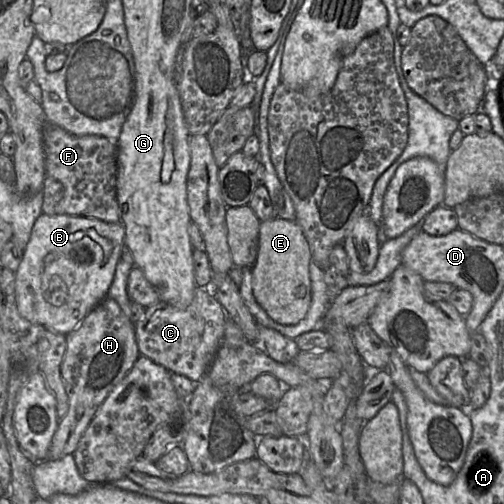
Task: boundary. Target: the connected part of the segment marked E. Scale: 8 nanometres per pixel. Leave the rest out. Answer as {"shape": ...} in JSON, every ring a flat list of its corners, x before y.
{"shape":[[276,217,260,223,257,259,251,267,252,291,257,303,275,322,295,325,305,318,311,305,311,262,309,244,296,221]]}

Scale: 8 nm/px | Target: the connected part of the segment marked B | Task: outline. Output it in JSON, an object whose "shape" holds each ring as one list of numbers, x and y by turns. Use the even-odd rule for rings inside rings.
{"shape":[[41,214,15,272,15,297,20,315,67,335,107,296,124,245,125,227,121,222]]}

